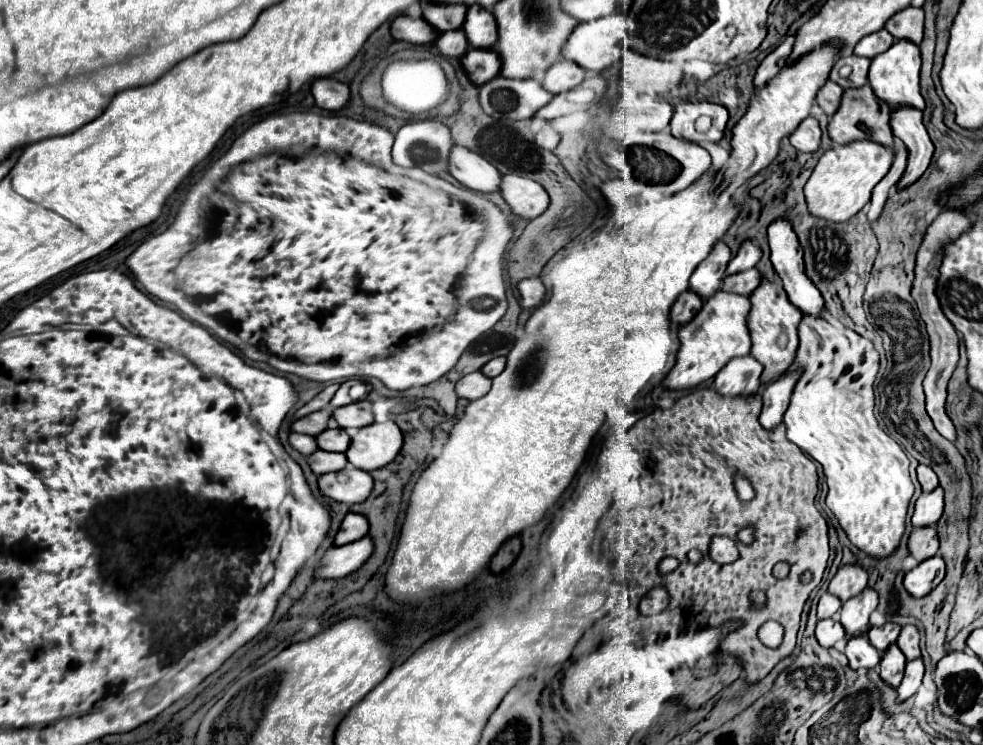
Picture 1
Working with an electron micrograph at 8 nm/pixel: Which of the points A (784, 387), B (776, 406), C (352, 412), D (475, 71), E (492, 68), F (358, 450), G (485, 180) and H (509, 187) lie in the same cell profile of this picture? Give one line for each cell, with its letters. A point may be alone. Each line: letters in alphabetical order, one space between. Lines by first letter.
A B
C
D E
F
G
H

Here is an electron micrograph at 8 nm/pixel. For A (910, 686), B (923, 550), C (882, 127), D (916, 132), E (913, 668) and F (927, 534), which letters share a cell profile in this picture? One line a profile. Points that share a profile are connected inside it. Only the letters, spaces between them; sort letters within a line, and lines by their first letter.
A E
B F
C
D

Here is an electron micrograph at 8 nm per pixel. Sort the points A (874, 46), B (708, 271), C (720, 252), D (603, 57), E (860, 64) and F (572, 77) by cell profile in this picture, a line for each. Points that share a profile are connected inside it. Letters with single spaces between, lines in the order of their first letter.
A
B C
D
E
F

